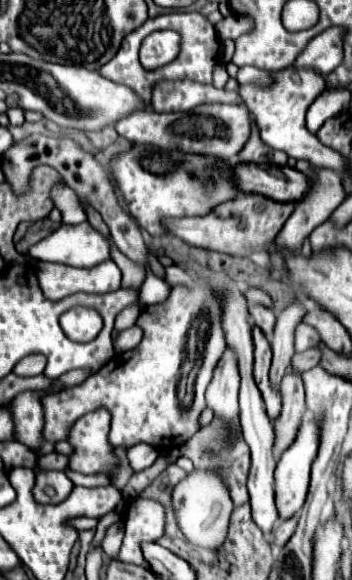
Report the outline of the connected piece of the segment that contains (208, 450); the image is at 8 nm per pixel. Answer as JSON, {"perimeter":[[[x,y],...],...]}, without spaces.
{"perimeter":[[[214,418],[202,432],[196,432],[176,452],[178,452],[178,456],[188,456],[194,462],[194,468],[220,472],[222,482],[230,490],[230,498],[232,498],[234,504],[248,502],[246,476],[248,476],[248,468],[250,468],[250,450],[246,446],[244,438],[238,436],[238,434],[234,434],[222,418]]]}

